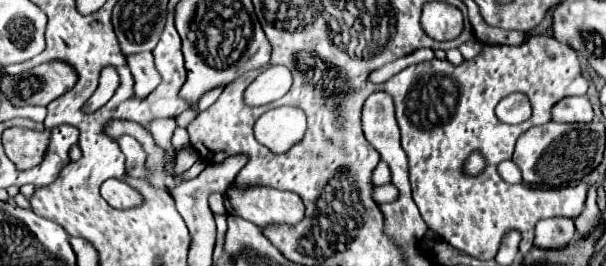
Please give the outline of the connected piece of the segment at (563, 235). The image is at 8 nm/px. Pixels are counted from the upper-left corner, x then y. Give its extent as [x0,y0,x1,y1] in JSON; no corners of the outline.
[534,218,575,248]

